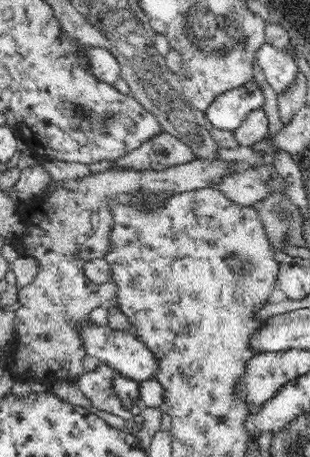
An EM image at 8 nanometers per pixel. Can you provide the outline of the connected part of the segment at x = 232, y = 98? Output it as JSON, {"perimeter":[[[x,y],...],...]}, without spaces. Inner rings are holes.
{"perimeter":[[[251,79],[245,86],[218,95],[204,114],[211,128],[235,131],[251,111],[263,105],[263,92]]]}

